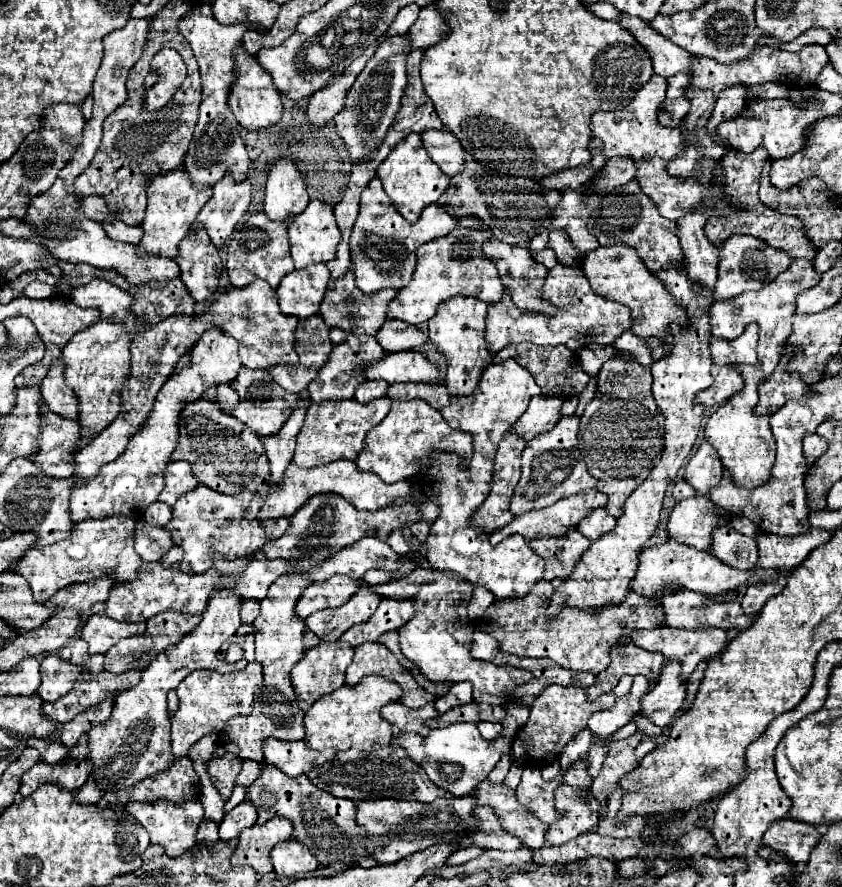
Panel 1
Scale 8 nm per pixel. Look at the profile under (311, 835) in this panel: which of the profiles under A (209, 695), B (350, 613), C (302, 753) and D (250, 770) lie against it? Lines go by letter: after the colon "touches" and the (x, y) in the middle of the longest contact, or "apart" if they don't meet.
A: apart
B: apart
C: touches (284, 771)
D: touches (256, 780)

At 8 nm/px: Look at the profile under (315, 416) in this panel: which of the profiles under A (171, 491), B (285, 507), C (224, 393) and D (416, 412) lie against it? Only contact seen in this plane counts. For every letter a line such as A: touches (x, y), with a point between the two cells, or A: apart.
A: apart
B: touches (321, 465)
C: apart
D: touches (371, 429)

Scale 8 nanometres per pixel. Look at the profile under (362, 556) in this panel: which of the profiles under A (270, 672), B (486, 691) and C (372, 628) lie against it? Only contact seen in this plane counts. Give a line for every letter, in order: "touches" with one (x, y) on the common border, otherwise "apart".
A: touches (307, 577)
B: touches (405, 573)
C: apart

